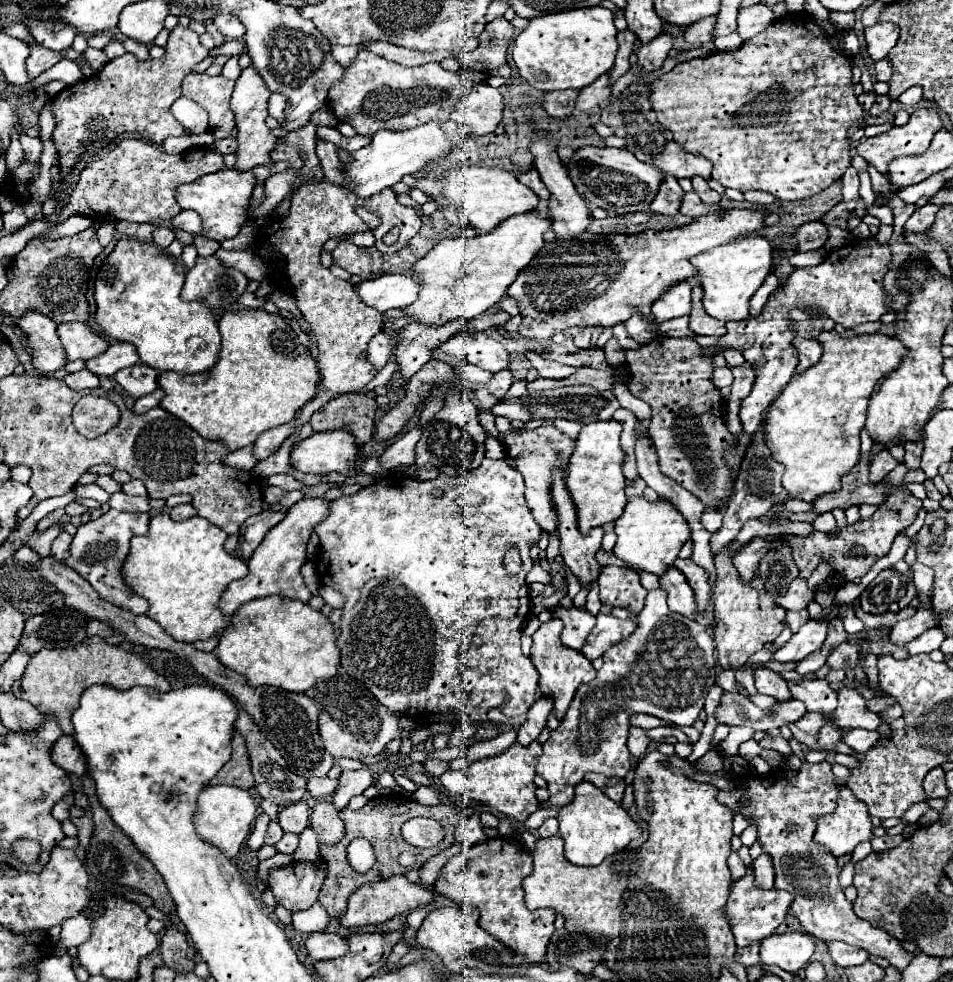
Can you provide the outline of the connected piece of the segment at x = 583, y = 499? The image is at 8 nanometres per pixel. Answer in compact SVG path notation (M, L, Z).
M615 419L593 421L583 425L577 437L577 447L569 459L567 489L573 497L573 503L577 505L577 523L583 535L587 535L591 527L605 525L619 519L625 509L625 503L627 503L627 497L623 493L625 451L621 449L621 441L619 441L621 431L623 431L621 421L615 421Z

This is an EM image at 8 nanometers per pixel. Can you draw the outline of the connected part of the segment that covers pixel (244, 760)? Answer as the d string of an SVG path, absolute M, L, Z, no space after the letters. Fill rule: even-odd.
M233 731L233 755L227 761L225 767L215 775L215 779L209 781L209 785L235 785L243 789L251 789L255 785L253 773L251 773L251 763L249 763L249 753L247 753L247 741L241 737L241 733Z

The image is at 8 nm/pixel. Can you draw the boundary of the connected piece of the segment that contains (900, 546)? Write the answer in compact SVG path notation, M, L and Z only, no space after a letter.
M903 531L897 533L897 537L895 537L895 541L893 541L893 545L891 545L891 551L889 551L885 557L881 557L881 559L871 567L871 571L861 579L861 585L865 587L879 571L883 571L883 569L887 569L887 567L893 567L899 559L903 559L905 553L907 553L907 549L909 549L909 545L911 545L911 539L909 539Z

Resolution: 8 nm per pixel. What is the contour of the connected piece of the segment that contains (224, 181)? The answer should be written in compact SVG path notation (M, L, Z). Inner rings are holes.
M221 169L215 175L205 175L195 183L181 185L175 193L177 203L183 209L193 209L201 215L203 221L203 237L223 241L231 239L239 233L239 227L247 221L245 205L249 205L253 185L255 185L253 171L237 171L237 169Z

